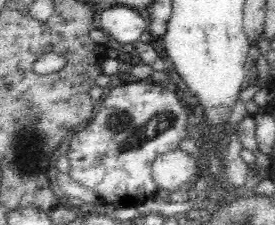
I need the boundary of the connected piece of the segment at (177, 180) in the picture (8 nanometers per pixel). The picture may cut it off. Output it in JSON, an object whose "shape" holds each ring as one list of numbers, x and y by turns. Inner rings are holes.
{"shape":[[175,150,158,156,151,166,152,178,157,189,175,191,196,176,199,165,197,155]]}

